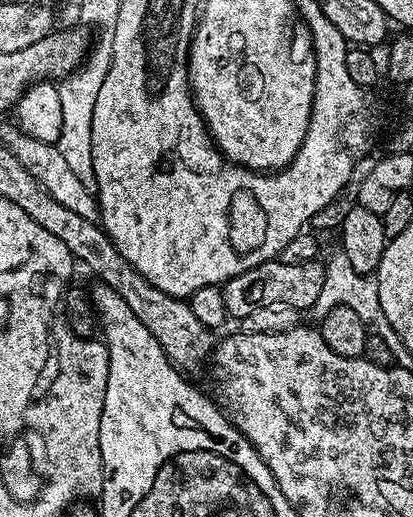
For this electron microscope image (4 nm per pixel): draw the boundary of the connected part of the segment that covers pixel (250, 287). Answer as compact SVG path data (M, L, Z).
M278 258L264 262L252 270L244 270L244 274L221 285L227 317L234 319L235 316L235 321L240 322L248 318L252 310L261 310L272 302L284 302L299 310L313 309L320 298L320 290L324 290L325 273L325 267L318 260L309 260L303 264L283 264Z

